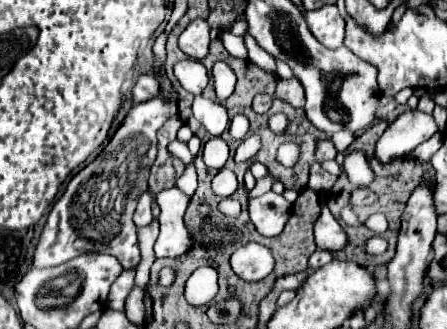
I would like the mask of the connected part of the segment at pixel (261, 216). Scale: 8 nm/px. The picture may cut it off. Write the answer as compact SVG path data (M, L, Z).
M266 192L264 196L258 198L250 198L248 200L248 212L250 212L250 220L256 226L256 230L262 236L278 236L290 216L292 204L276 194L276 192Z

